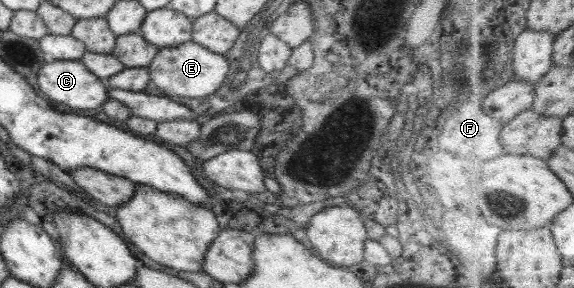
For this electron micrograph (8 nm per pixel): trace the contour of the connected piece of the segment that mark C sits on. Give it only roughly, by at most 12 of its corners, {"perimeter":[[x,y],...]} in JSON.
{"perimeter":[[47,59],[36,80],[46,96],[75,110],[108,100],[81,61]]}

